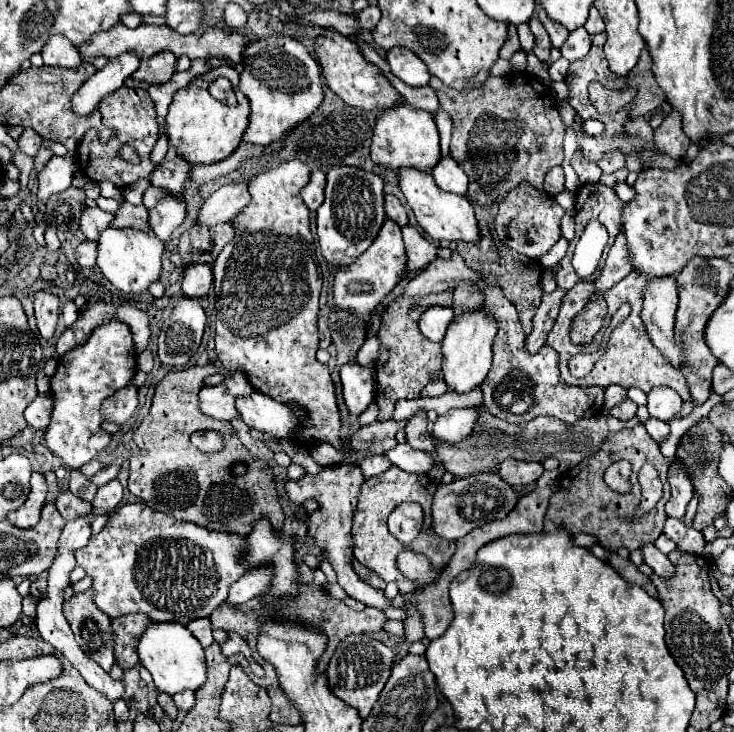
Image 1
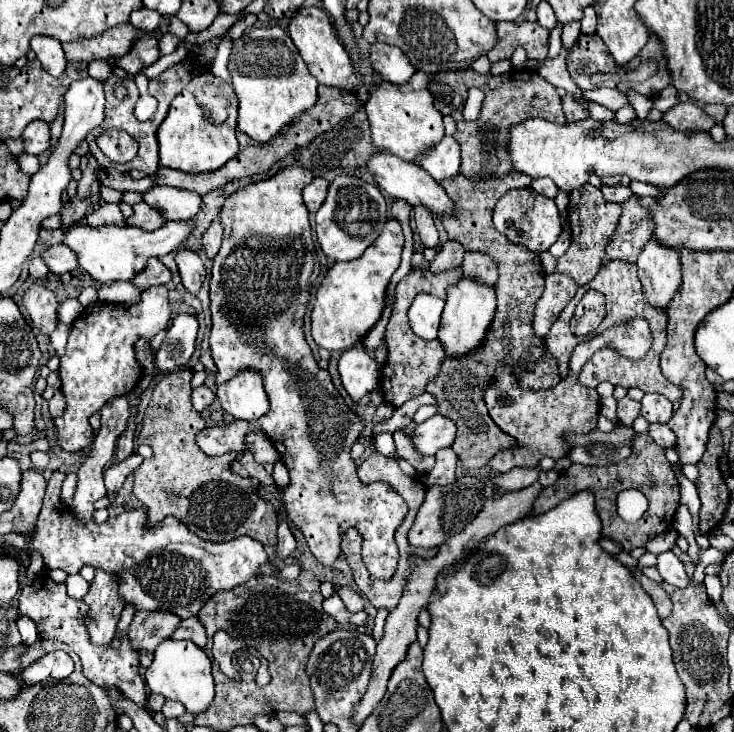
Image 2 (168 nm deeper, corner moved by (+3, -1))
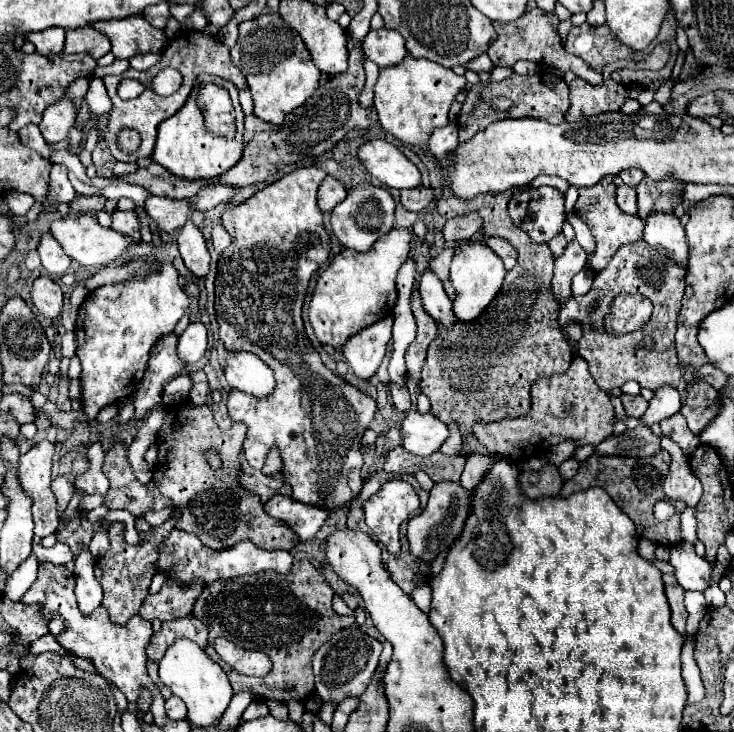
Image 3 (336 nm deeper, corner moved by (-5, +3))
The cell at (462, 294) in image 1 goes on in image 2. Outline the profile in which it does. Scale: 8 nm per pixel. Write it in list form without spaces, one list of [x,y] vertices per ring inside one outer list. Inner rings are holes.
[[[466,252],[462,268],[464,268],[464,276],[472,276],[486,284],[496,284],[498,280],[496,262],[492,262],[492,256],[484,252]]]

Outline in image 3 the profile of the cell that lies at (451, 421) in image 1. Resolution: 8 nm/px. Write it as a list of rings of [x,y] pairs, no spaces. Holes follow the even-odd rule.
[[[410,412],[402,420],[402,446],[418,456],[430,456],[446,442],[450,436],[448,426],[434,414]]]

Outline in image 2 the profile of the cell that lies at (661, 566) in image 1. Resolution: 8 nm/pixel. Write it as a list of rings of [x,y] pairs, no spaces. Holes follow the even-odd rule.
[[[662,552],[658,554],[658,564],[656,564],[660,576],[664,582],[676,586],[676,588],[686,588],[690,584],[690,578],[686,574],[686,568],[680,558],[674,556],[674,552]]]

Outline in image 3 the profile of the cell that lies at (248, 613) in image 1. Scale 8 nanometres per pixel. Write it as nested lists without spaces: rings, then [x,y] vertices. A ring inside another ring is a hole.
[[[294,560],[288,576],[278,572],[260,572],[210,584],[198,596],[192,614],[208,624],[208,645],[204,651],[224,668],[234,692],[250,690],[256,700],[306,700],[314,694],[312,654],[320,648],[322,636],[330,638],[338,630],[338,614],[332,612],[332,596],[334,592],[324,580],[322,570],[314,568],[308,560]],[[218,636],[244,648],[266,652],[274,664],[272,672],[266,678],[238,676],[238,672],[224,664],[216,653],[213,646]]]

